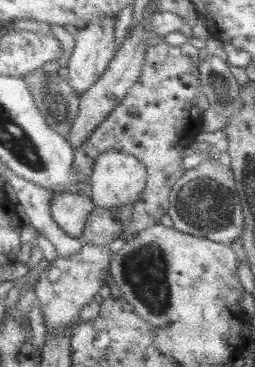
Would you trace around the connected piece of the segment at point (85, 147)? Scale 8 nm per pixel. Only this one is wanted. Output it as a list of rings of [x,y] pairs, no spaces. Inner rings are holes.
[[[166,44],[148,48],[137,80],[105,120],[79,146],[73,148],[72,167],[80,178],[90,177],[94,158],[102,152],[128,153],[146,167],[144,189],[140,198],[131,204],[133,215],[119,236],[125,241],[159,222],[161,215],[168,212],[170,188],[185,171],[181,159],[186,151],[194,147],[194,137],[202,126],[201,111],[209,108],[198,79],[198,62],[206,57],[207,52],[202,48],[172,48]]]

